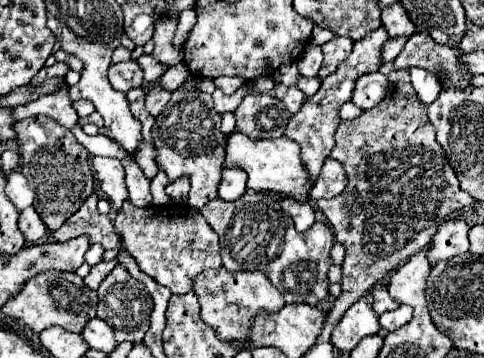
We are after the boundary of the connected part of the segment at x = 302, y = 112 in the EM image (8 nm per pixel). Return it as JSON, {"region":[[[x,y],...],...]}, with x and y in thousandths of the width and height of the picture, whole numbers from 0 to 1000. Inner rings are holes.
{"region":[[[783,75],[775,87],[767,87],[762,98],[754,98],[750,109],[733,115],[733,131],[725,142],[725,154],[696,187],[692,204],[676,209],[671,221],[663,221],[663,243],[651,265],[643,271],[630,271],[626,282],[626,299],[601,321],[593,355],[589,355],[589,377],[601,383],[605,394],[614,394],[622,405],[622,444],[634,466],[634,478],[647,489],[647,506],[659,494],[659,478],[667,466],[667,450],[671,439],[684,427],[684,416],[692,411],[692,366],[705,344],[705,327],[700,327],[700,304],[713,282],[725,282],[729,271],[729,249],[733,249],[733,226],[746,215],[746,209],[758,209],[758,204],[771,204],[771,198],[783,198],[783,187],[791,182],[791,159],[787,159],[787,131],[791,120],[804,109],[795,75]]]}

